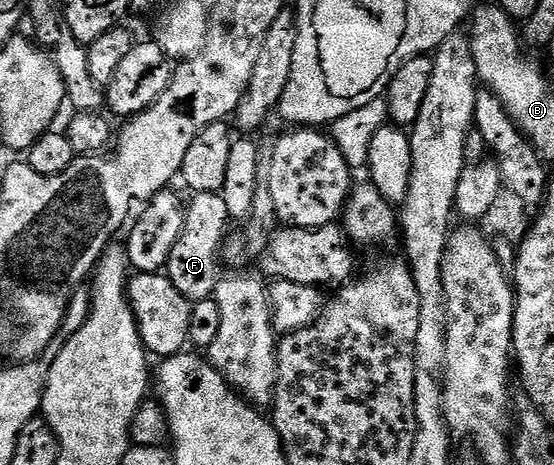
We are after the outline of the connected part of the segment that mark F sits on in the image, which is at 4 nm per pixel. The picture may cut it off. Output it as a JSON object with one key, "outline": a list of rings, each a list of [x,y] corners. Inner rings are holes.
{"outline":[[[222,193],[195,194],[192,202],[186,203],[185,224],[177,244],[173,244],[173,252],[169,252],[169,260],[165,267],[165,275],[172,282],[173,287],[187,301],[194,304],[212,297],[221,279],[221,251],[225,239],[228,237],[227,222],[232,221],[229,208],[225,208]]]}

